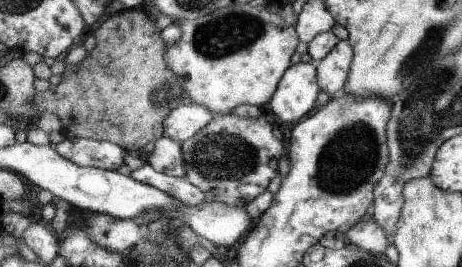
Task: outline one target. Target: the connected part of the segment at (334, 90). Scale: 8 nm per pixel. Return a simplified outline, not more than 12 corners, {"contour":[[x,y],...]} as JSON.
{"contour":[[339,40],[319,61],[320,90],[331,99],[344,90],[353,56]]}

